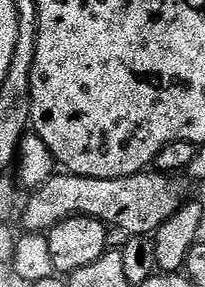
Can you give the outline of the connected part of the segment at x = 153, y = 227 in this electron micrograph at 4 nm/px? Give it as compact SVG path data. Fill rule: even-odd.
M56 172L45 185L30 195L27 207L22 207L24 226L22 229L27 232L50 232L67 218L84 216L97 218L111 228L120 226L127 236L151 236L161 228L161 224L165 224L165 220L169 220L169 216L173 216L173 212L183 207L185 195L183 186L177 179L179 178L164 172L144 172L124 178L90 178L70 172Z

